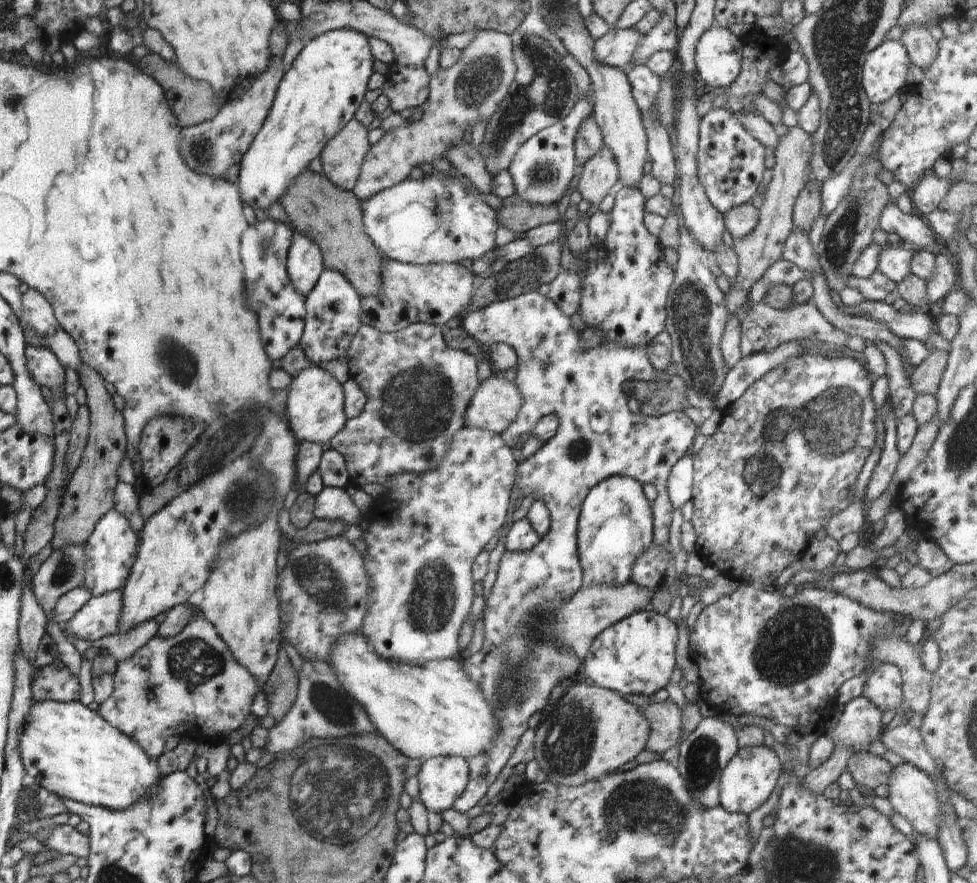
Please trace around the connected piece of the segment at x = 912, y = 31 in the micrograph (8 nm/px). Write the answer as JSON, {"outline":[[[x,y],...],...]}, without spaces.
{"outline":[[[907,25],[899,41],[906,48],[911,64],[927,69],[938,54],[938,43],[924,26]]]}

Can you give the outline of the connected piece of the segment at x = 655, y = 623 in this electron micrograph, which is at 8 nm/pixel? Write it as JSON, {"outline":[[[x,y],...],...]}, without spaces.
{"outline":[[[651,609],[636,611],[603,630],[590,645],[589,653],[582,659],[582,675],[591,678],[594,685],[618,691],[623,696],[648,700],[655,692],[665,688],[670,682],[670,676],[676,667],[675,650],[678,632],[676,623],[667,615]]]}

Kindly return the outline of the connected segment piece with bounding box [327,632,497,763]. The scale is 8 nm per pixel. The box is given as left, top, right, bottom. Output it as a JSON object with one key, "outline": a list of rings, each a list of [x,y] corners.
{"outline":[[[362,632],[344,633],[331,646],[327,663],[342,688],[361,704],[380,733],[398,752],[408,758],[425,760],[437,756],[470,758],[485,751],[492,742],[497,724],[481,688],[470,680],[462,664],[455,659],[427,660],[421,665],[380,658]]]}

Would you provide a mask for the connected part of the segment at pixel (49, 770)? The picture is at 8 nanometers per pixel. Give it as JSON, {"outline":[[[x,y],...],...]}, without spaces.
{"outline":[[[34,701],[26,715],[17,747],[25,771],[35,780],[35,787],[43,786],[61,799],[85,805],[124,810],[149,795],[163,777],[157,762],[145,753],[141,745],[80,701]]]}

